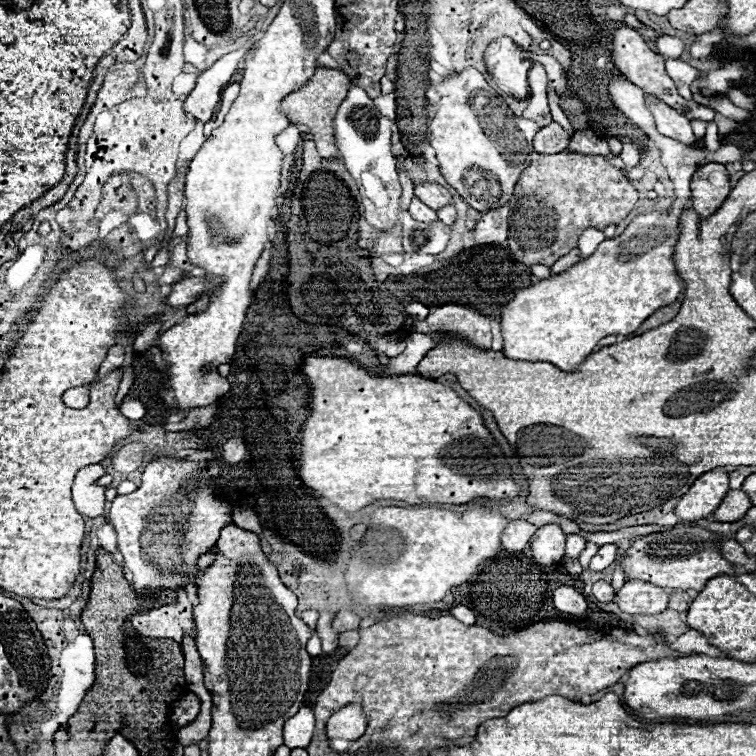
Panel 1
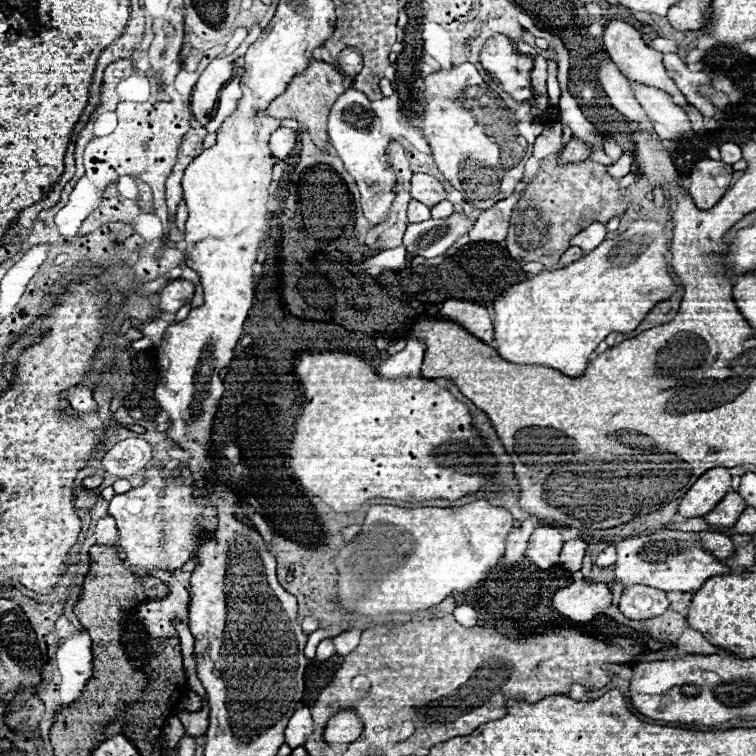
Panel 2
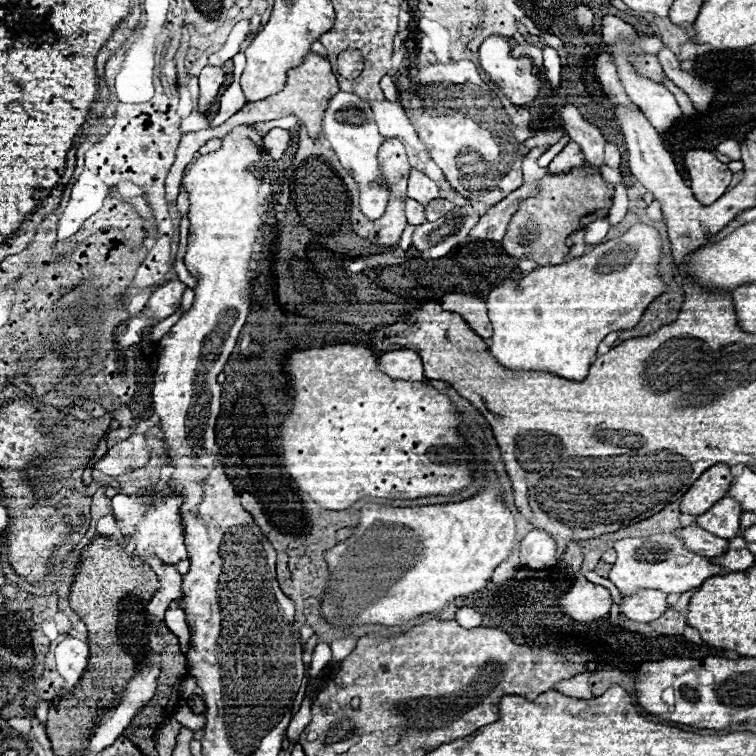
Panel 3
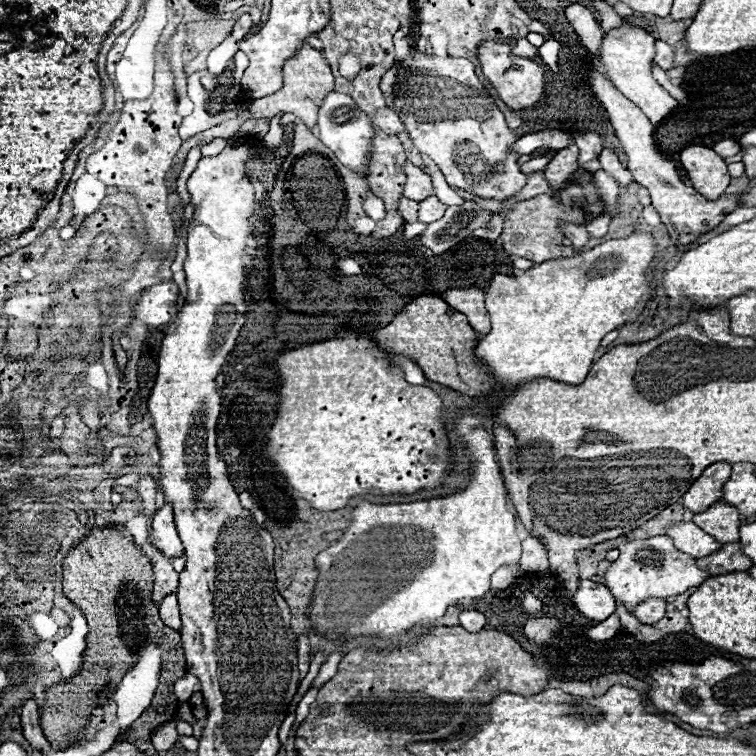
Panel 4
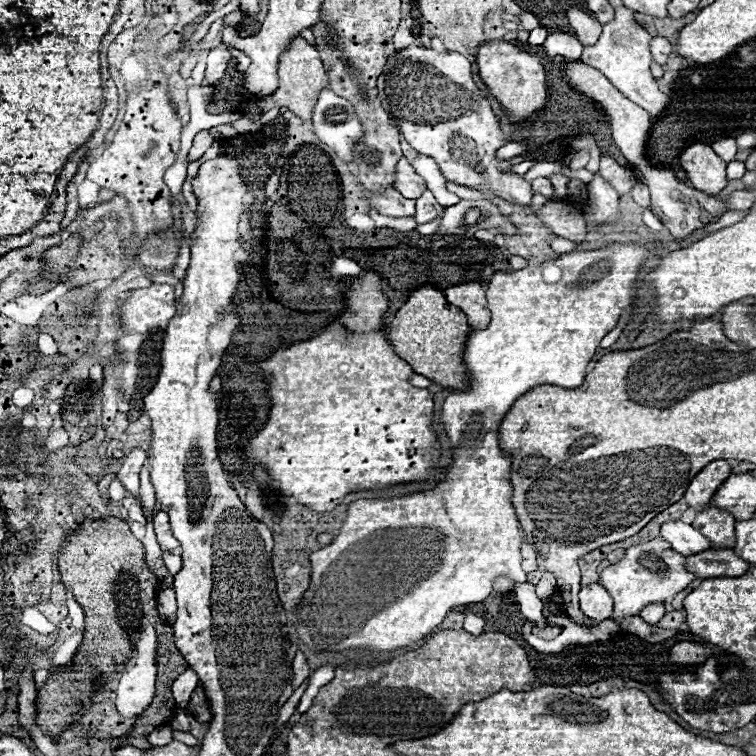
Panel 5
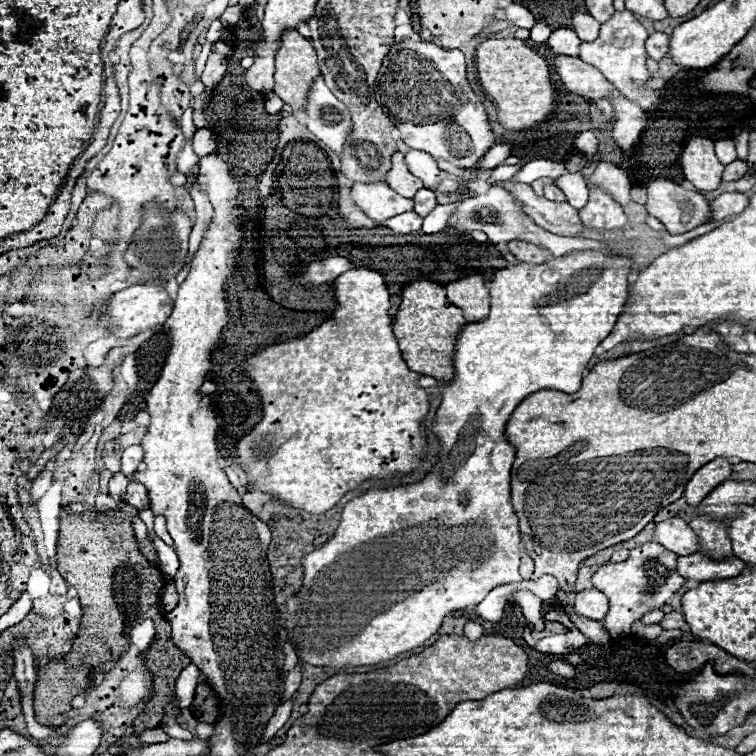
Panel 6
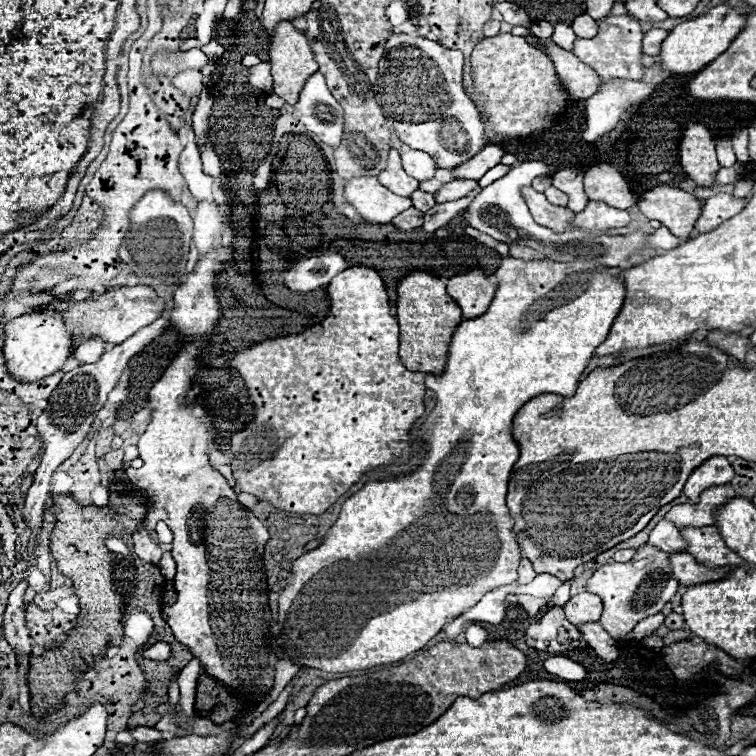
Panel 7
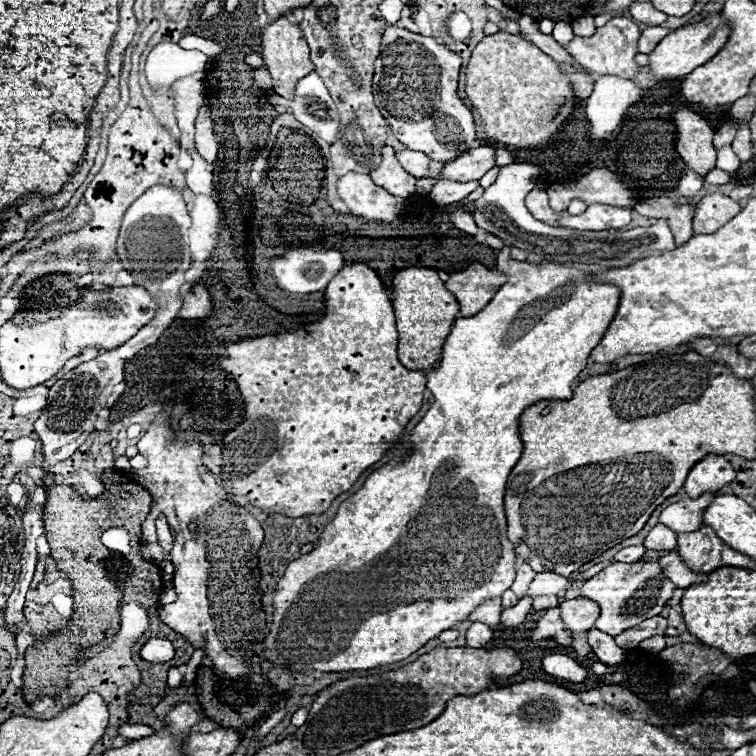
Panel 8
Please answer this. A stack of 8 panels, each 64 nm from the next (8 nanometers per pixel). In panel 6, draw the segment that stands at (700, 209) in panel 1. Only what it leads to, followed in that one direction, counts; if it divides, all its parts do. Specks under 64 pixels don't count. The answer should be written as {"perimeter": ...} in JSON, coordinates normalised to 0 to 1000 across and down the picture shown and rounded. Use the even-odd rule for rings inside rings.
{"perimeter":[[[913,180],[910,190],[905,193],[899,217],[907,235],[923,251],[947,251],[955,241],[958,220],[950,214],[944,204],[944,188],[934,180]]]}

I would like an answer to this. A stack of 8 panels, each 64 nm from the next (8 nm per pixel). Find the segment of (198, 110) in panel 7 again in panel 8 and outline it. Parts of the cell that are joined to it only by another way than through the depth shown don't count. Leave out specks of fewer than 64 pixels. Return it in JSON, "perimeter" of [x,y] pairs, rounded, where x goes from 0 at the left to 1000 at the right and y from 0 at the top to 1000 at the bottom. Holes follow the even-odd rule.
{"perimeter":[[[271,135],[258,159],[258,190],[262,202],[276,218],[286,212],[290,190],[282,173],[282,160],[279,157],[278,143]]]}

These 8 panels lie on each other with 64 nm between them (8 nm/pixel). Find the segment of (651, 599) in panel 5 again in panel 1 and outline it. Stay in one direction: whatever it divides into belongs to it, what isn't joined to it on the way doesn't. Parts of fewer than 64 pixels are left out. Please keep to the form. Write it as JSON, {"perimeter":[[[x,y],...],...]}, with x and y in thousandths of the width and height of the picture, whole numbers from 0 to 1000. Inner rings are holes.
{"perimeter":[[[889,698],[881,704],[868,704],[844,712],[836,717],[820,738],[828,767],[854,767],[873,778],[894,780],[929,780],[939,765],[952,759],[971,759],[971,751],[963,741],[952,735],[947,714],[960,712],[929,698]]]}

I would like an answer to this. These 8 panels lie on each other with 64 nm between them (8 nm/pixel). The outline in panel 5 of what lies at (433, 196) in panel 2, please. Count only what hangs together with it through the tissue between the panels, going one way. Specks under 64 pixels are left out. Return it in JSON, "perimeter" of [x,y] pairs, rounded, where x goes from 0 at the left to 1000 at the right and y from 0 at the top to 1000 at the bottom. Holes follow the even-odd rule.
{"perimeter":[[[532,206],[532,209],[526,212],[526,217],[524,217],[524,238],[521,238],[521,249],[524,249],[532,259],[537,259],[537,262],[542,262],[542,265],[556,262],[558,254],[563,251],[561,238],[545,225],[542,214],[540,214],[534,206]]]}

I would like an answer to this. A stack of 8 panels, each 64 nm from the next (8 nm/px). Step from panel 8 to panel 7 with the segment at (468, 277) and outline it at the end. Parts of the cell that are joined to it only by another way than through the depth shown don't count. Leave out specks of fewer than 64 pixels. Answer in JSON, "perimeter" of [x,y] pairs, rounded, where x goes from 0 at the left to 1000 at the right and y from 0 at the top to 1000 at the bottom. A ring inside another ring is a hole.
{"perimeter":[[[627,354],[616,362],[598,365],[590,376],[593,389],[611,407],[614,421],[627,421],[643,413],[656,386],[656,365]]]}

